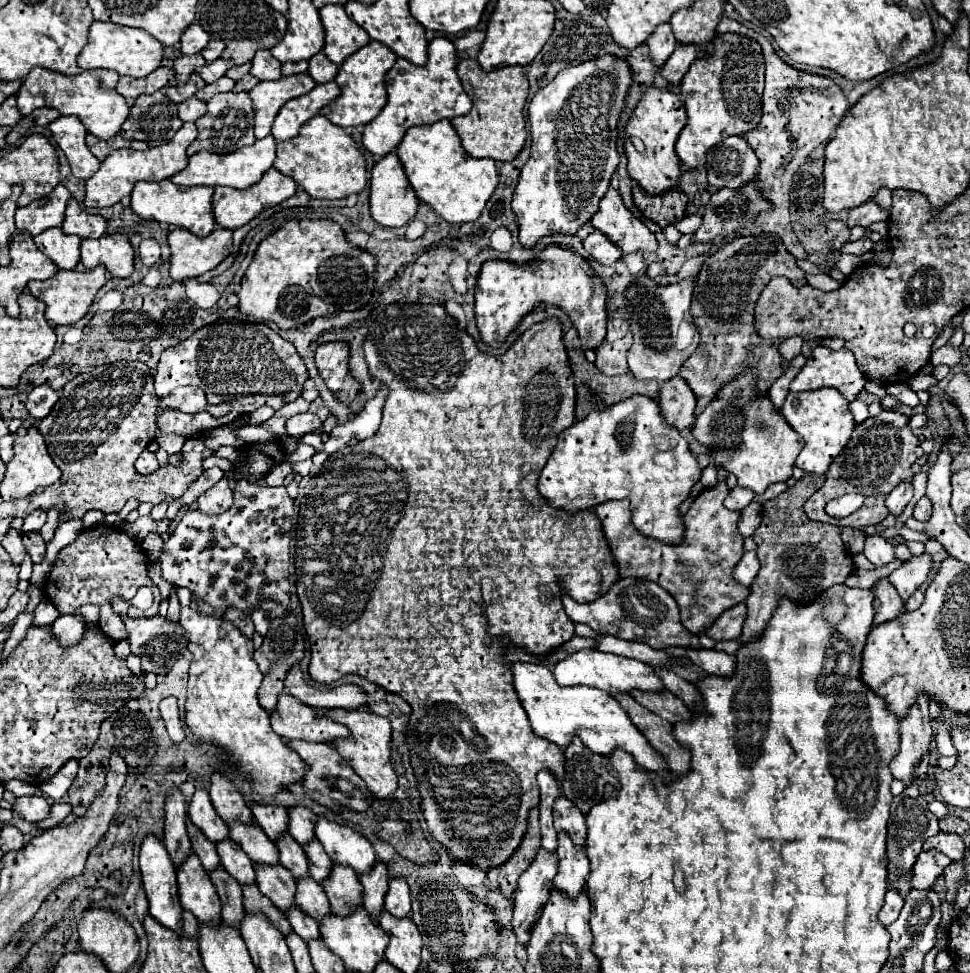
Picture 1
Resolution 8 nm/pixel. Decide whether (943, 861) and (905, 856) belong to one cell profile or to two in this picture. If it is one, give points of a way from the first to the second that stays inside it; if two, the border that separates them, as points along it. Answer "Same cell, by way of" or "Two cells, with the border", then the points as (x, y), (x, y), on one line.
Two cells, with the border (913, 888), (911, 884), (913, 866), (916, 862), (916, 859), (918, 858), (918, 855), (923, 850)

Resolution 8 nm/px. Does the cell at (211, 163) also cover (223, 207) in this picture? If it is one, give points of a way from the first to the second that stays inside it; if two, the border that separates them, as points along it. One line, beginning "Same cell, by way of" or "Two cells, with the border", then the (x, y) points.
Two cells, with the border (214, 188), (226, 186), (241, 190), (249, 189), (252, 185), (258, 183), (264, 176), (264, 173), (273, 166)

